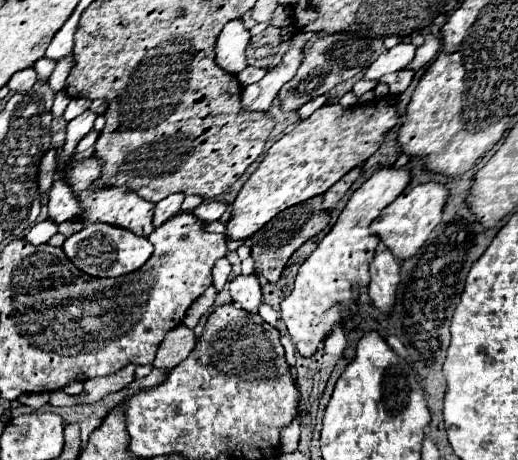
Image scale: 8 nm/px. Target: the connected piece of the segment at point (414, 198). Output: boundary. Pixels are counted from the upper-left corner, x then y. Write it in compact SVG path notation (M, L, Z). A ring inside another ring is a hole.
M437 182L419 184L419 186L411 188L409 192L403 192L401 196L397 196L397 200L391 202L381 212L377 222L371 224L371 234L379 236L383 246L389 248L399 262L403 262L403 260L415 256L415 252L425 244L431 230L441 222L441 212L443 212L445 202L447 202L445 186L441 186Z

